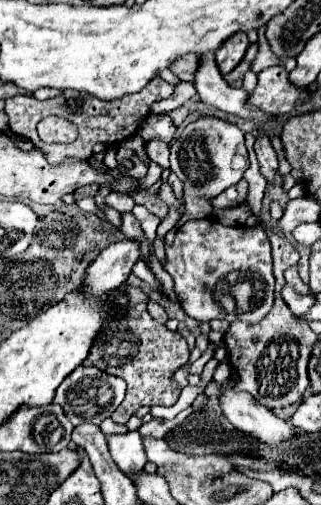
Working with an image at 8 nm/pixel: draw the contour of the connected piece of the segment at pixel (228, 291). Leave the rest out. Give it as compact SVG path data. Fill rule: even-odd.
M206 218L206 222L186 222L178 228L172 246L166 248L162 268L174 280L174 292L182 310L198 322L210 322L214 318L226 322L260 322L274 304L272 248L264 230L260 228L232 228L210 218Z

